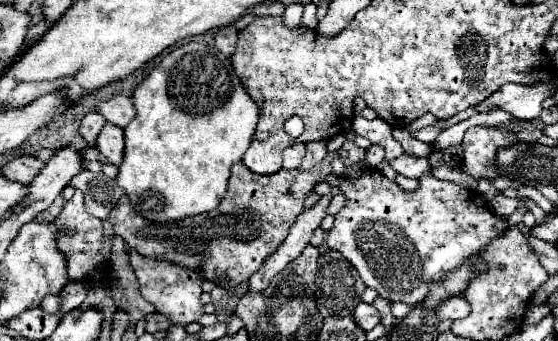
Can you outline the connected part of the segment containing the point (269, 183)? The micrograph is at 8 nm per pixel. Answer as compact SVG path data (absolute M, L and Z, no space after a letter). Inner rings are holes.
M236 163L231 169L230 183L228 183L228 197L220 203L218 209L212 213L196 215L196 217L186 217L184 221L172 221L166 225L160 223L150 223L144 217L140 217L126 195L122 195L120 205L108 213L108 221L114 227L114 233L120 235L132 249L146 257L166 257L172 263L186 265L188 269L198 269L208 281L216 281L218 285L226 287L236 287L240 283L246 283L250 275L262 265L262 261L286 239L290 225L296 221L296 217L304 211L304 199L316 185L316 175L312 171L288 171L280 169L278 173L272 175L256 175L252 173L244 163Z

